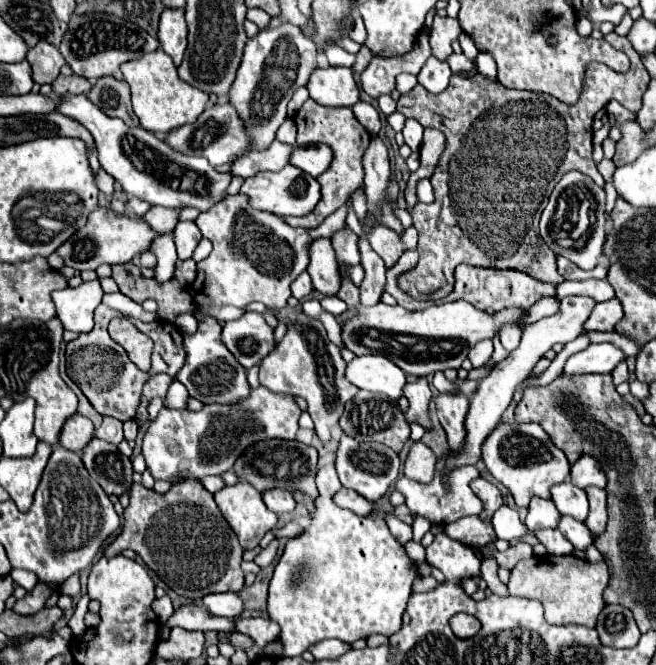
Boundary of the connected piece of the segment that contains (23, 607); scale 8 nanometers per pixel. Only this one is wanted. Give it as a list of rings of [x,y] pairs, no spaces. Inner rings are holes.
[[[40,581],[32,591],[28,591],[22,599],[18,599],[14,603],[12,611],[20,613],[20,615],[34,615],[34,613],[38,613],[44,607],[44,603],[46,603],[46,599],[50,597],[52,591],[56,591],[56,587],[46,585],[46,583]]]

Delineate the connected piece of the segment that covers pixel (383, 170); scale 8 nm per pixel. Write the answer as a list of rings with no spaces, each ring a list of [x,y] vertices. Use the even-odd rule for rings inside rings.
[[[380,137],[370,139],[370,145],[362,161],[364,161],[364,171],[366,171],[364,185],[366,185],[366,197],[368,197],[368,211],[374,211],[374,207],[384,199],[386,183],[390,179],[388,149]]]

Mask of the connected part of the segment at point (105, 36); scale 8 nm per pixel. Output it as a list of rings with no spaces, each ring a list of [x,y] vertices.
[[[90,13],[90,15],[72,15],[68,23],[68,31],[60,43],[60,53],[66,63],[72,67],[76,75],[86,79],[100,79],[110,75],[114,79],[122,79],[120,65],[132,59],[140,59],[142,55],[158,49],[158,39],[150,37],[138,25],[120,19],[116,15],[106,13]]]

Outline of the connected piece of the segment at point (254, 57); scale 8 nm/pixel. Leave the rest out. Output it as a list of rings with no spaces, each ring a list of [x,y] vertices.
[[[280,25],[276,29],[266,27],[258,33],[258,37],[248,39],[240,69],[236,71],[236,79],[232,83],[232,89],[228,91],[228,103],[238,111],[240,121],[244,123],[244,129],[248,129],[248,135],[252,137],[248,149],[242,155],[246,155],[250,151],[264,151],[272,145],[272,141],[276,139],[278,127],[286,119],[286,105],[288,105],[292,93],[298,87],[308,83],[308,77],[312,75],[314,69],[316,69],[316,47],[310,39],[306,39],[302,35],[300,27],[296,27],[296,25]]]

